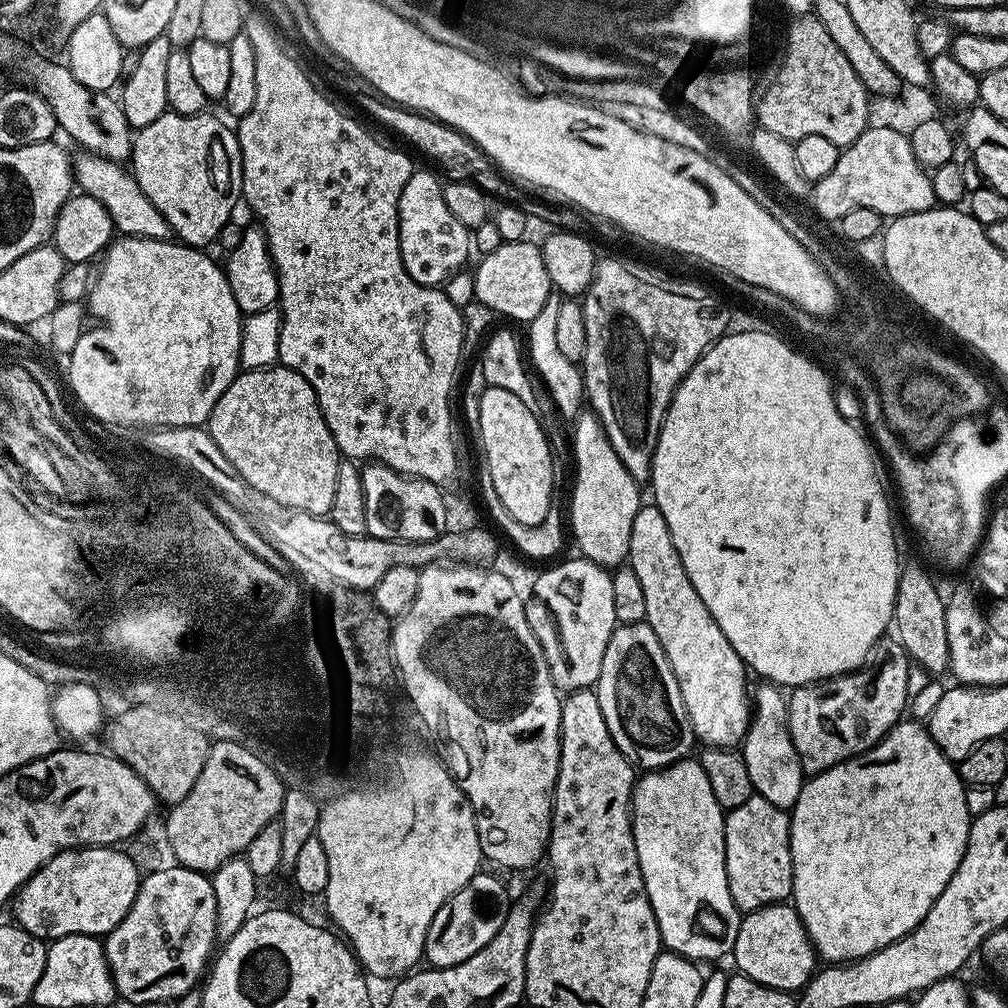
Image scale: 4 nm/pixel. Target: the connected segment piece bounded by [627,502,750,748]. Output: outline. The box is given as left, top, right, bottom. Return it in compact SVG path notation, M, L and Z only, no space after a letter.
M654 502L641 503L638 514L634 514L627 563L634 570L634 574L638 574L638 582L642 582L642 591L646 593L646 622L654 630L654 634L658 634L658 642L662 642L666 658L678 678L682 702L686 702L686 714L690 714L690 722L697 741L701 745L714 748L736 748L748 732L749 673L746 671L744 659L734 650L722 626L718 626L714 613L706 610L706 602L698 598L698 590L694 590L682 566L682 558L678 558L678 550L674 550L670 526L666 526L666 518L662 518L662 510L658 510Z

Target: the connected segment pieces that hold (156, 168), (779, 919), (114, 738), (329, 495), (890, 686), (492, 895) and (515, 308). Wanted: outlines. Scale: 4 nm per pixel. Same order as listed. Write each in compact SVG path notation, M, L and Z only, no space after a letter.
M171 110L162 113L150 122L150 126L135 133L130 157L132 177L138 182L142 194L158 206L158 214L166 218L171 235L177 241L201 250L207 249L207 244L215 245L219 241L222 226L233 219L236 200L238 204L244 191L239 135L233 129L231 132L218 117L208 115L207 111L189 116Z
M788 902L762 906L747 913L741 919L730 956L740 967L737 968L739 975L749 976L754 982L779 992L793 994L808 985L818 968L818 957L806 934L806 926L802 926L802 918L798 918L796 909Z
M149 705L125 708L125 712L118 713L113 720L111 717L103 729L107 751L134 769L161 805L182 802L182 798L194 790L194 782L198 782L198 774L202 774L202 766L206 766L209 737L203 731L190 729L172 715L150 710Z
M283 366L241 371L232 379L222 398L218 398L214 410L208 415L206 427L251 491L264 498L269 496L274 503L280 504L276 506L284 510L323 517L331 513L342 457L324 421L316 392L300 372Z
M885 638L876 645L867 666L847 676L831 676L829 680L791 689L787 697L788 729L800 767L808 776L830 770L830 766L851 756L861 756L900 723L904 707L910 703L909 667L908 654L899 639Z
M477 874L471 884L466 885L458 894L454 894L434 914L434 922L430 922L430 930L426 934L423 959L434 968L458 966L458 962L466 962L473 954L478 954L498 930L502 930L502 922L506 922L506 914L510 907L508 892L504 884L496 876Z
M527 239L513 240L498 246L498 250L490 250L479 257L480 265L474 268L472 281L476 291L475 299L479 303L490 306L493 314L500 312L512 320L527 322L532 320L546 306L548 297L554 289L546 274L546 262L539 243L528 244Z

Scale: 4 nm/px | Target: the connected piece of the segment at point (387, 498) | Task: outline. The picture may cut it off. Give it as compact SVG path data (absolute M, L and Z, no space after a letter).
M368 462L360 468L366 498L366 533L383 540L437 540L446 533L446 500L441 485L404 476L390 466Z

